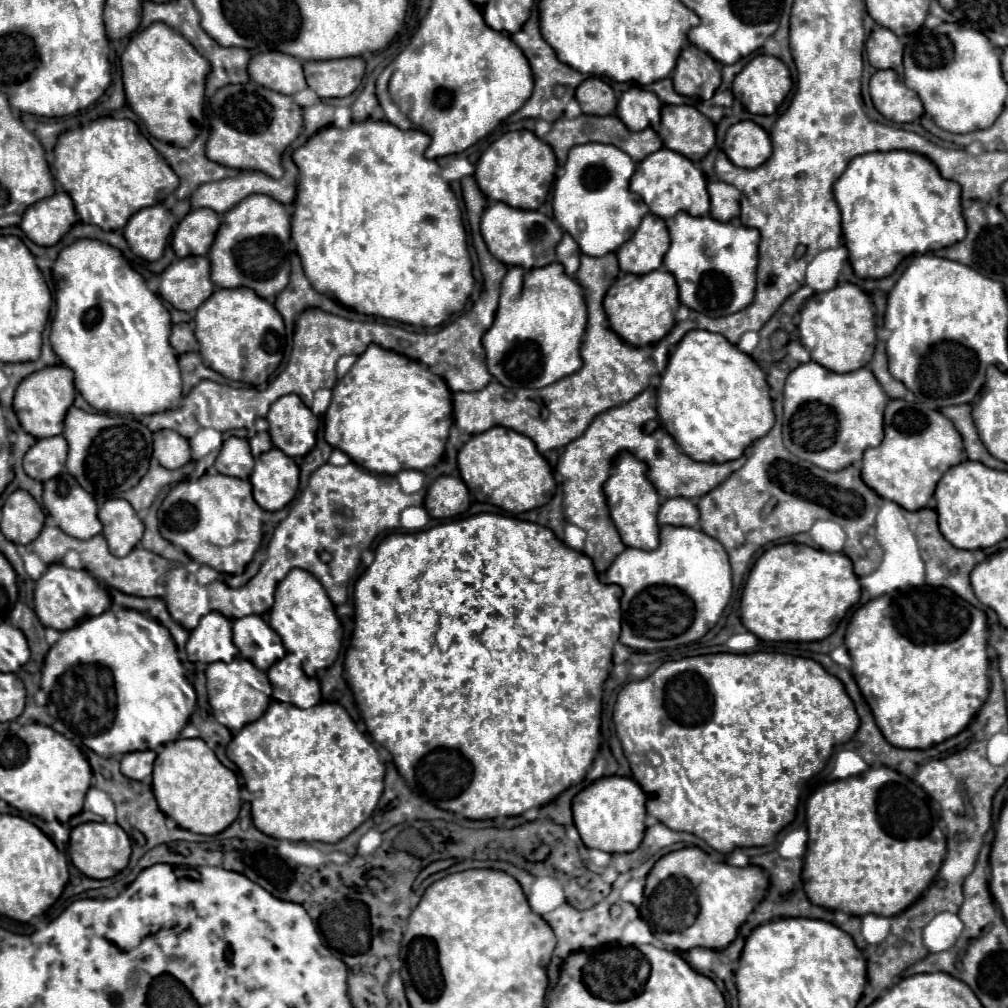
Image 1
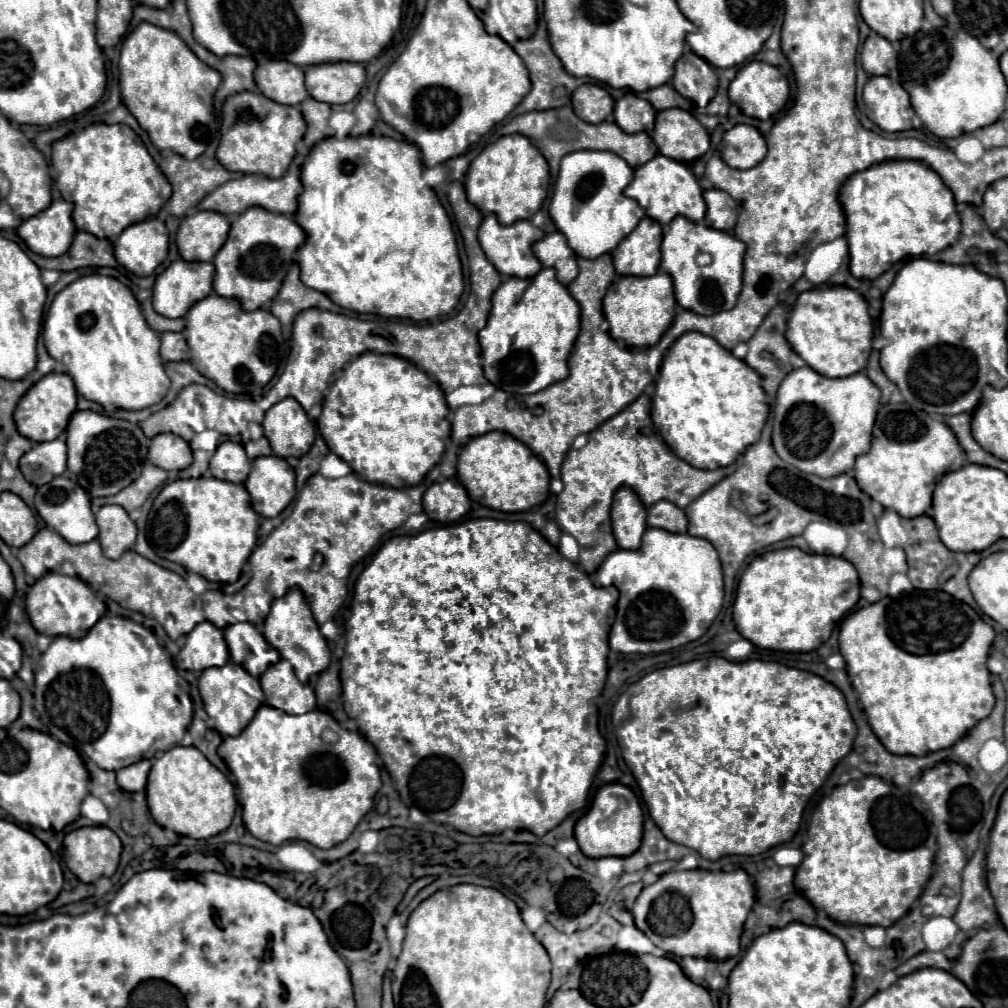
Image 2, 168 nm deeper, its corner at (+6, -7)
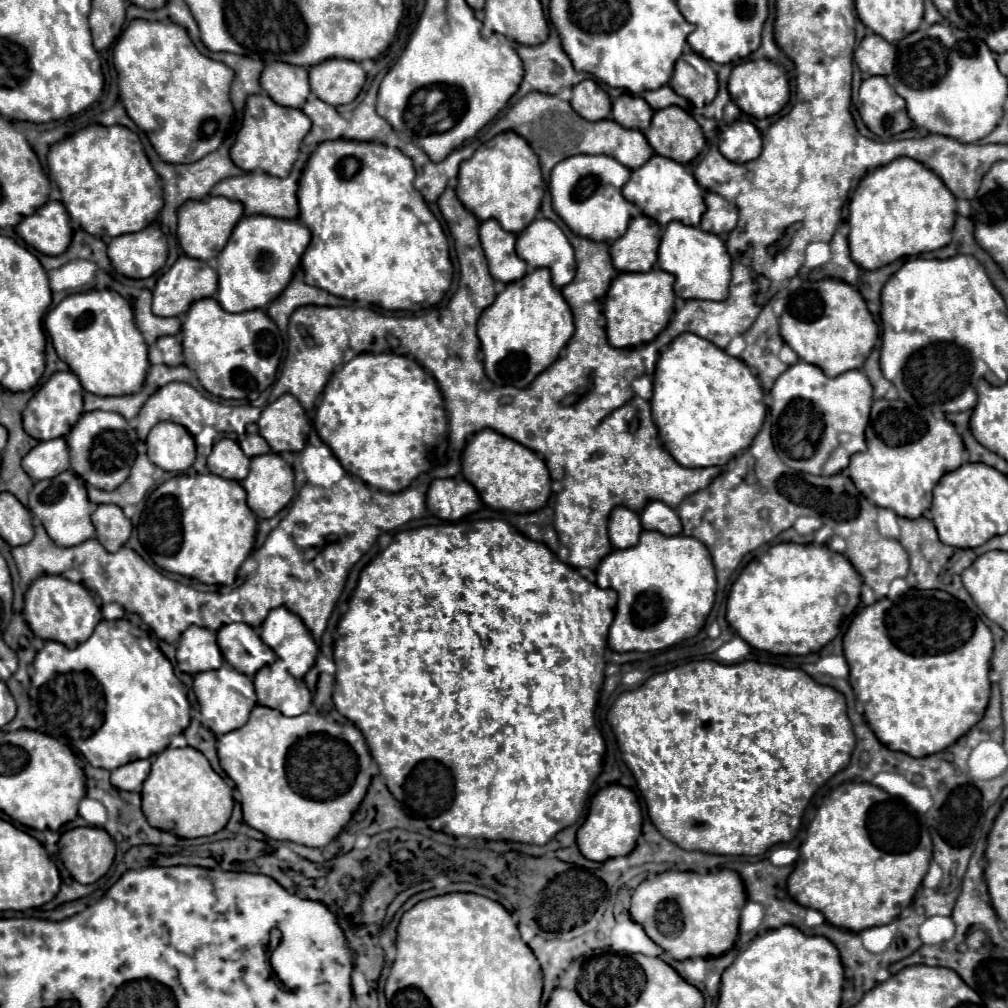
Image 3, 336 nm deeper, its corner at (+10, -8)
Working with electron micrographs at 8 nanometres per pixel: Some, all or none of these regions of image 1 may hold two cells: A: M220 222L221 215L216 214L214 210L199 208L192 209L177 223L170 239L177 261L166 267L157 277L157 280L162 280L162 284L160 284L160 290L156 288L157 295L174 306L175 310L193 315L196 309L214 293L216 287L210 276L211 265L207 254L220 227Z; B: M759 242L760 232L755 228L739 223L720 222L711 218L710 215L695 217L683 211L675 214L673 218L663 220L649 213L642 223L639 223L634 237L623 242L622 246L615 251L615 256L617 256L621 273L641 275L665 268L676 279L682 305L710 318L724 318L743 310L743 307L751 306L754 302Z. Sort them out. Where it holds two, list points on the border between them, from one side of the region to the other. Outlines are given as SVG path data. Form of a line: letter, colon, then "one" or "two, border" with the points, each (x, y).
A: two, border (206, 256), (190, 254), (177, 259)
B: two, border (665, 220), (669, 235), (669, 247), (663, 255), (663, 267)

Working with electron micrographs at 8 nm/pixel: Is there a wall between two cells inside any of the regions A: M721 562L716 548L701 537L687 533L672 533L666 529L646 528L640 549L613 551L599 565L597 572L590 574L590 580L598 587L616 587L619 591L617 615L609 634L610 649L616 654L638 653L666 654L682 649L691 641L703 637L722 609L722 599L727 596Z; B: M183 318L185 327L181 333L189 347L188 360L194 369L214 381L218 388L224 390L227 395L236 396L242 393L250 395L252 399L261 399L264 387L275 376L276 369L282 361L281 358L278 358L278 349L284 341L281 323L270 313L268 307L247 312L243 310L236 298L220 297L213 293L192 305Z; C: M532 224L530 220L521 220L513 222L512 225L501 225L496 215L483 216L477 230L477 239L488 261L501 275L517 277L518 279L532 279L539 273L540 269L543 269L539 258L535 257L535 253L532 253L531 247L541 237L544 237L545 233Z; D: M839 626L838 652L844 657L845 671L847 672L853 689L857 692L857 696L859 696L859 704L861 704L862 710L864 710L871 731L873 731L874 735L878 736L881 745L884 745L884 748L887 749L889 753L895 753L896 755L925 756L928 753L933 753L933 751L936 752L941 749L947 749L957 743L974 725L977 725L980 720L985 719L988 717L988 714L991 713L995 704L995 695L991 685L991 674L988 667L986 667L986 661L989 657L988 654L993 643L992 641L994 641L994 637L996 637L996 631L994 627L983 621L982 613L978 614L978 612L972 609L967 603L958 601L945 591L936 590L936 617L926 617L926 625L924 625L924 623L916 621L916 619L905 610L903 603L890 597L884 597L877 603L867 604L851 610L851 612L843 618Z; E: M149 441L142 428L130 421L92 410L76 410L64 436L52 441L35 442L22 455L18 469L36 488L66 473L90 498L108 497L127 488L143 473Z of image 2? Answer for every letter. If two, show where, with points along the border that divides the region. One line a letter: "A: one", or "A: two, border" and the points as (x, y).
A: one
B: one
C: one
D: one
E: two, border (64, 436), (66, 454), (66, 472)

